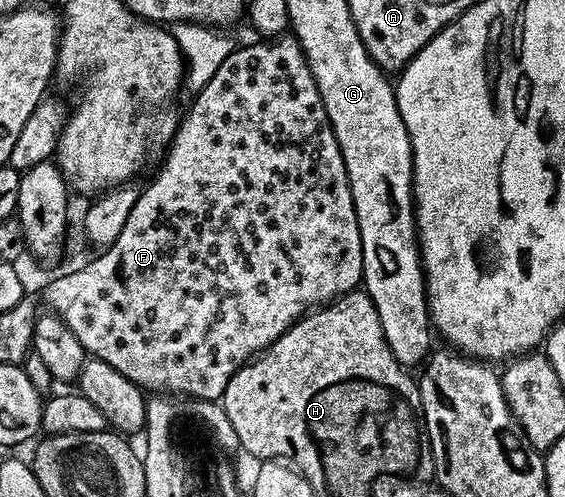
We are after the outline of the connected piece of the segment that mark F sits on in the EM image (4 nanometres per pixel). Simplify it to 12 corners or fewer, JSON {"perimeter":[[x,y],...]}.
{"perimeter":[[293,36],[239,45],[114,243],[87,355],[221,399],[362,286]]}

